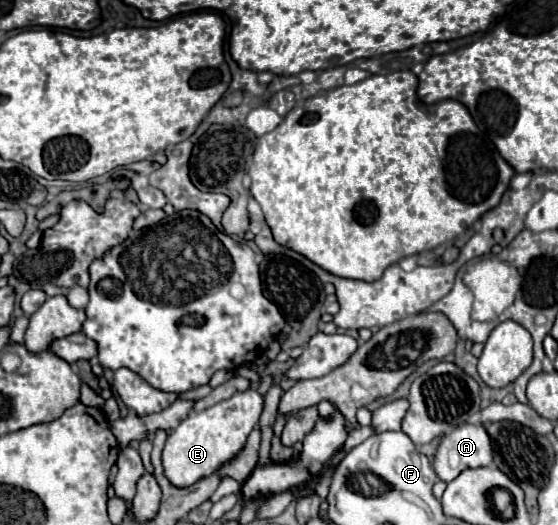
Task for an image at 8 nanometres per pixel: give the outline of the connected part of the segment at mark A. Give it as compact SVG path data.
M459 425L449 435L441 437L433 469L445 483L453 481L465 469L489 467L493 463L491 439L483 425Z

